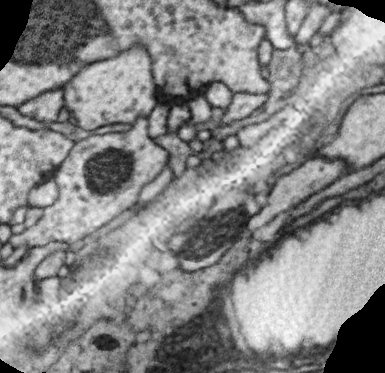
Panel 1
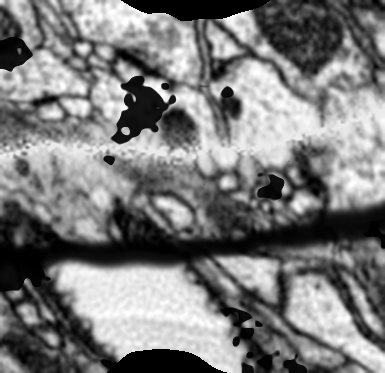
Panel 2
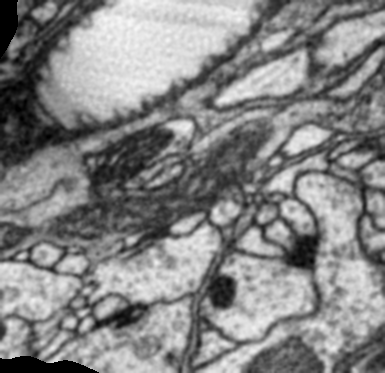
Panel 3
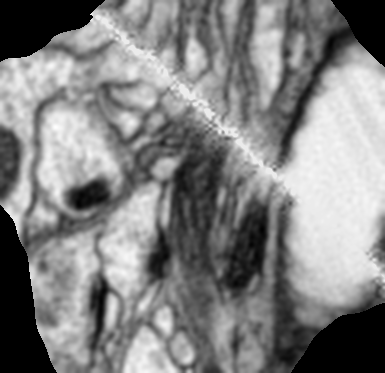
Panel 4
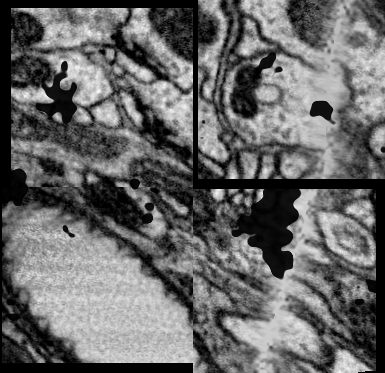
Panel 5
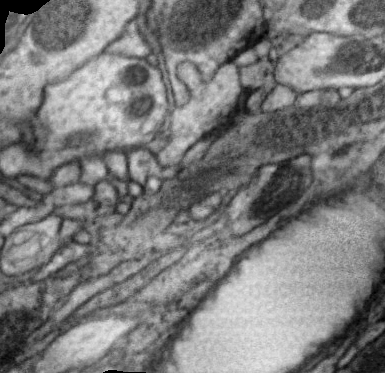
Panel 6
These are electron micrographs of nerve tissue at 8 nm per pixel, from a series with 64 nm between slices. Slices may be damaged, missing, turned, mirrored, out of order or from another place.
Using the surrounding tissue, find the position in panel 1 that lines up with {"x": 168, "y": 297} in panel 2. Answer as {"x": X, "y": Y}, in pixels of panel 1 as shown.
{"x": 323, "y": 259}

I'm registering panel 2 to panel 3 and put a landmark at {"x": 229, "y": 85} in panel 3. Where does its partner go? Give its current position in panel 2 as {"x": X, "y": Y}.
{"x": 221, "y": 268}

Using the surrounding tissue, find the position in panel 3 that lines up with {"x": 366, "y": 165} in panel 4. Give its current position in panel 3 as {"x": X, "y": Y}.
{"x": 148, "y": 12}

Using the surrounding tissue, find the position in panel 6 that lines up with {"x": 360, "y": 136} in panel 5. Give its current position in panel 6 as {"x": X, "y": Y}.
{"x": 31, "y": 154}

